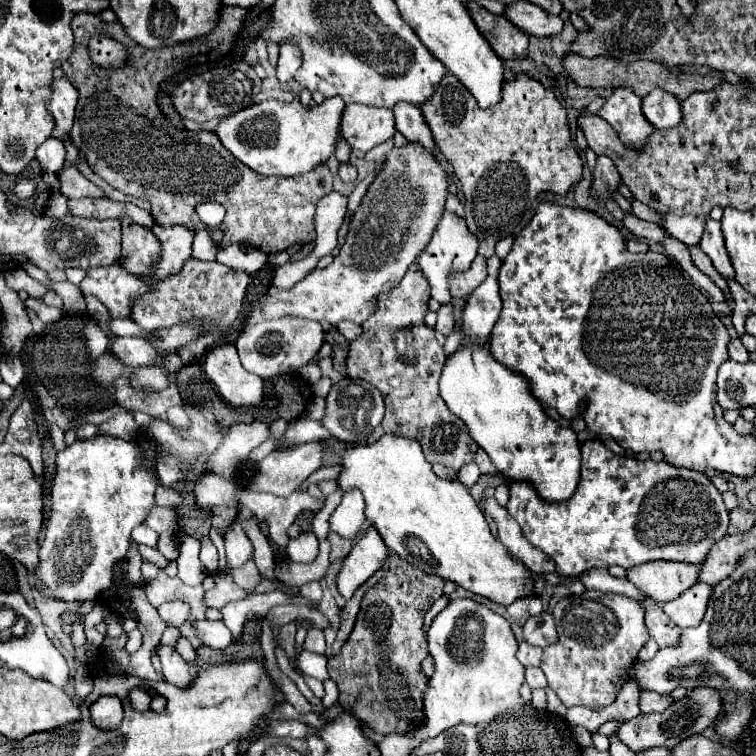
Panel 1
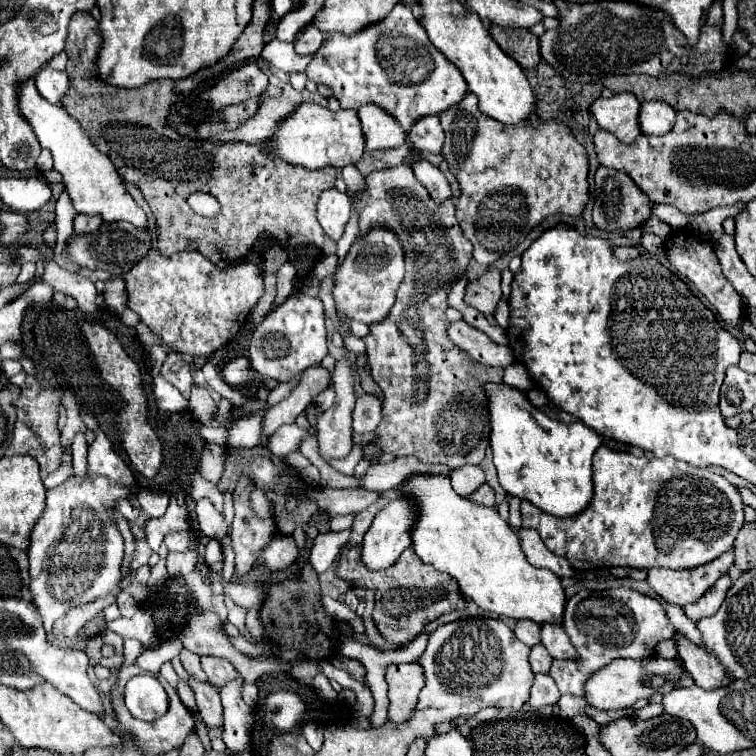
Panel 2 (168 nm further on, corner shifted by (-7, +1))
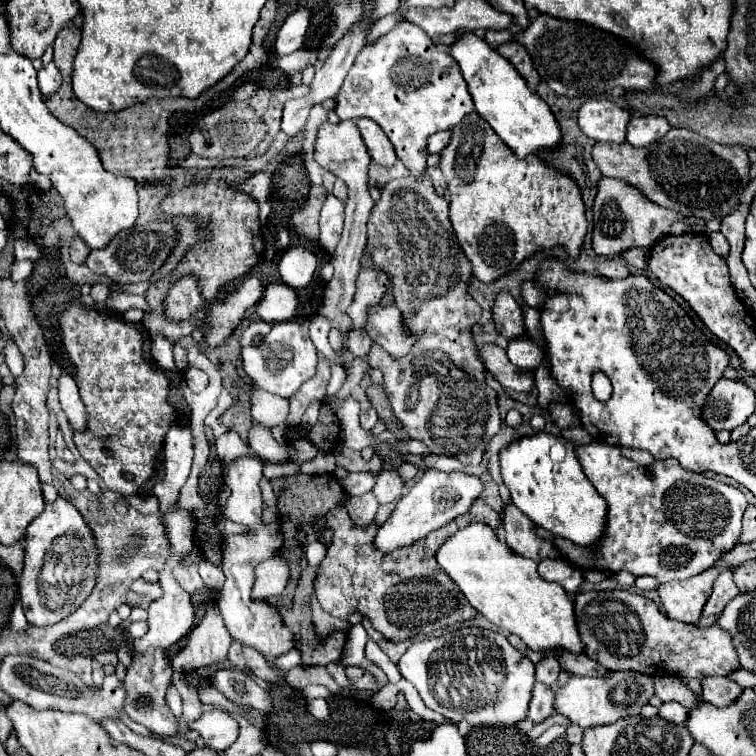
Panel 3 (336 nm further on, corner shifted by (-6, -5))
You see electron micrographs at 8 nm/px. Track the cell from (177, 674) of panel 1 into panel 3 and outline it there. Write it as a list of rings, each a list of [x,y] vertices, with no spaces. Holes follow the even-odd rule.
[[[218,710],[218,714],[204,714],[192,724],[192,728],[204,738],[206,746],[226,750],[230,744],[236,742],[240,726],[234,718],[230,718],[230,714]]]

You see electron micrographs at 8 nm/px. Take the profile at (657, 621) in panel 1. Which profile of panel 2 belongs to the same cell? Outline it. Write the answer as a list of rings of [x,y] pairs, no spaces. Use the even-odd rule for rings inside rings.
[[[679,634],[675,638],[677,654],[685,664],[685,670],[693,676],[695,684],[705,690],[715,690],[729,684],[729,678],[725,676],[723,666],[705,650],[695,646],[687,636]]]

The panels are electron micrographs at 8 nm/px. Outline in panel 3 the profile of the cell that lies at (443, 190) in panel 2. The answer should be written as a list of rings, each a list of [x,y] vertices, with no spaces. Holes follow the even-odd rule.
[[[398,22],[390,34],[362,48],[338,92],[336,106],[340,120],[374,120],[416,178],[426,172],[428,136],[454,128],[470,112],[474,112],[474,102],[458,62],[410,22]]]

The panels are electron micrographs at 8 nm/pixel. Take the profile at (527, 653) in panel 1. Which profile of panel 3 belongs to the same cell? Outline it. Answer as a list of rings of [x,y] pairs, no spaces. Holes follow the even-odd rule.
[[[548,654],[540,664],[536,664],[536,680],[550,686],[550,688],[556,688],[556,680],[558,680],[560,670],[562,668],[560,668],[556,656]]]

